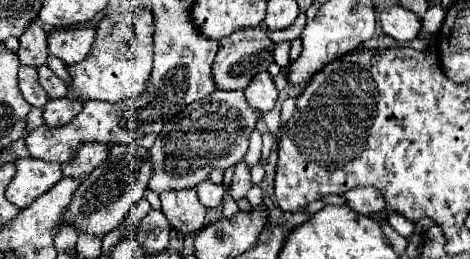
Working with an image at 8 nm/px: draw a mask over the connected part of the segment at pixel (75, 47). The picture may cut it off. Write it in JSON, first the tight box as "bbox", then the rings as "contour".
{"bbox":[47,27,95,65],"contour":[[[81,27],[67,31],[51,31],[47,41],[51,55],[65,61],[65,65],[75,65],[89,55],[89,49],[95,41],[95,29]]]}

